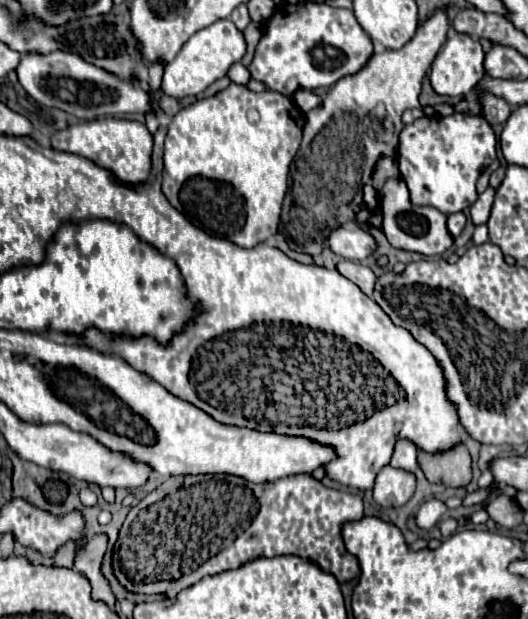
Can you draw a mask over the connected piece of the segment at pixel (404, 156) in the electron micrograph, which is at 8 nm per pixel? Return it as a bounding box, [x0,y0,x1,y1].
[400,112,496,214]

